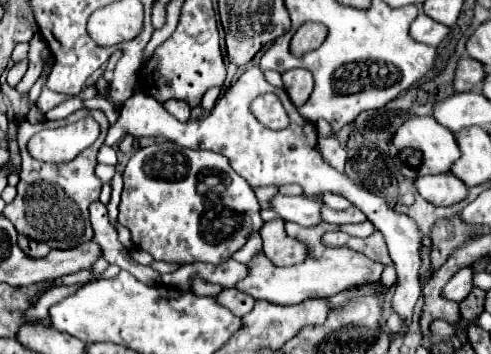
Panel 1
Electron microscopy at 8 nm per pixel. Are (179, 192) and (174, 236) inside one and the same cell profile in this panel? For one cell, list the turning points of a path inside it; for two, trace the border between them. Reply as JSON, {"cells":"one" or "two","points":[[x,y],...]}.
{"cells":"one","points":[[176,232]]}

